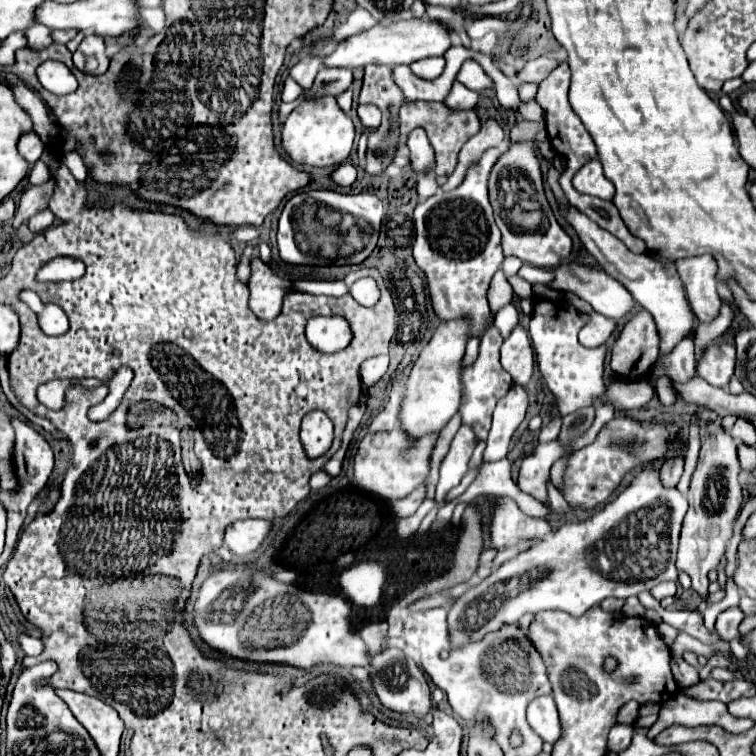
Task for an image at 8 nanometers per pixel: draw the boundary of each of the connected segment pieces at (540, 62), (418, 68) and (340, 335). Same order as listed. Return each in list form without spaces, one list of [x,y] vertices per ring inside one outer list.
[[[533,58],[529,62],[525,62],[523,70],[519,70],[515,82],[521,84],[521,82],[543,82],[543,78],[549,76],[551,70],[555,70],[559,66],[559,60],[553,60],[553,58]]]
[[[423,58],[423,60],[411,64],[411,70],[419,78],[425,78],[425,80],[433,80],[433,78],[441,76],[443,68],[445,68],[445,58]]]
[[[319,316],[307,322],[307,340],[321,352],[333,354],[351,342],[351,330],[345,320],[337,316]]]

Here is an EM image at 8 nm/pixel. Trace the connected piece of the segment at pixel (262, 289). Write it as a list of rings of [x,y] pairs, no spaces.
[[[259,257],[251,261],[251,271],[251,310],[261,320],[273,320],[281,312],[281,300],[289,292],[291,282],[275,274]]]

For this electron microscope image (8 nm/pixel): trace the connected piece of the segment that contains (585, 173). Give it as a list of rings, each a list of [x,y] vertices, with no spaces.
[[[595,158],[591,162],[587,162],[573,178],[573,186],[583,192],[583,194],[591,194],[603,200],[613,200],[615,194],[615,186],[605,178],[601,162]]]

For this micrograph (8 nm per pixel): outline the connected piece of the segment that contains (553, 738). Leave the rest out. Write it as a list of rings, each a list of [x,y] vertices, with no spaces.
[[[535,698],[535,702],[531,702],[527,708],[527,722],[545,742],[555,744],[563,736],[559,712],[553,698]]]

